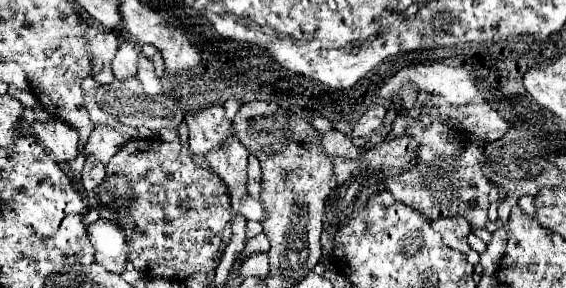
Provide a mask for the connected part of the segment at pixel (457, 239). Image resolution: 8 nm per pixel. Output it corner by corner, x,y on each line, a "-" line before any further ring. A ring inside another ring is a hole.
462,216
440,218
440,220
432,222
432,228
440,232
446,246
450,246
458,252
464,252
464,254
470,252
470,246
466,242
466,236
470,234
470,224

